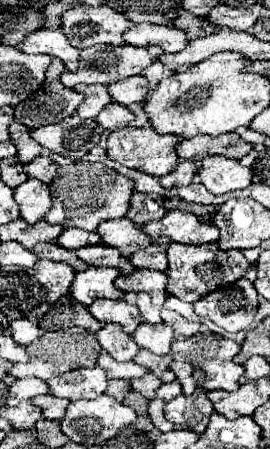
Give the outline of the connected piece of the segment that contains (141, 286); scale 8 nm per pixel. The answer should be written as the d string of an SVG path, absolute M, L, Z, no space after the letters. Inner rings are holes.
M134 270L128 276L118 276L116 288L130 294L130 292L148 292L152 302L162 306L164 300L168 298L164 286L166 286L166 274L164 272L154 272L154 270Z

